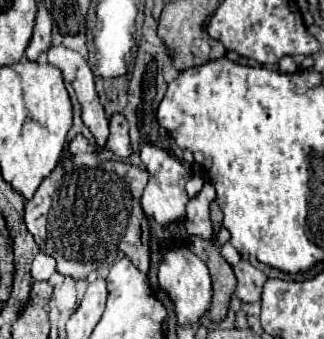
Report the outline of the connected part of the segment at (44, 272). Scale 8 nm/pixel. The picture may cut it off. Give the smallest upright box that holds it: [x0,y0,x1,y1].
[30,253,56,281]

